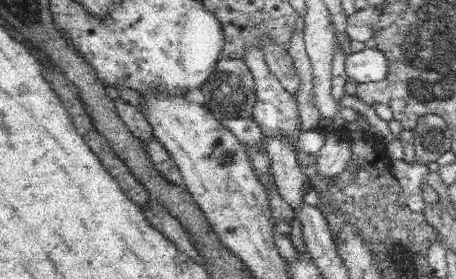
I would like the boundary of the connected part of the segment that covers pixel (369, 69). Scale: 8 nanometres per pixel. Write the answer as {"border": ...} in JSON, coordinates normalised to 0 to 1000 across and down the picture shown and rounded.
{"border":[[[805,168],[787,190],[770,190],[757,226],[765,287],[783,294],[833,290],[849,265],[851,222],[827,168]]]}

